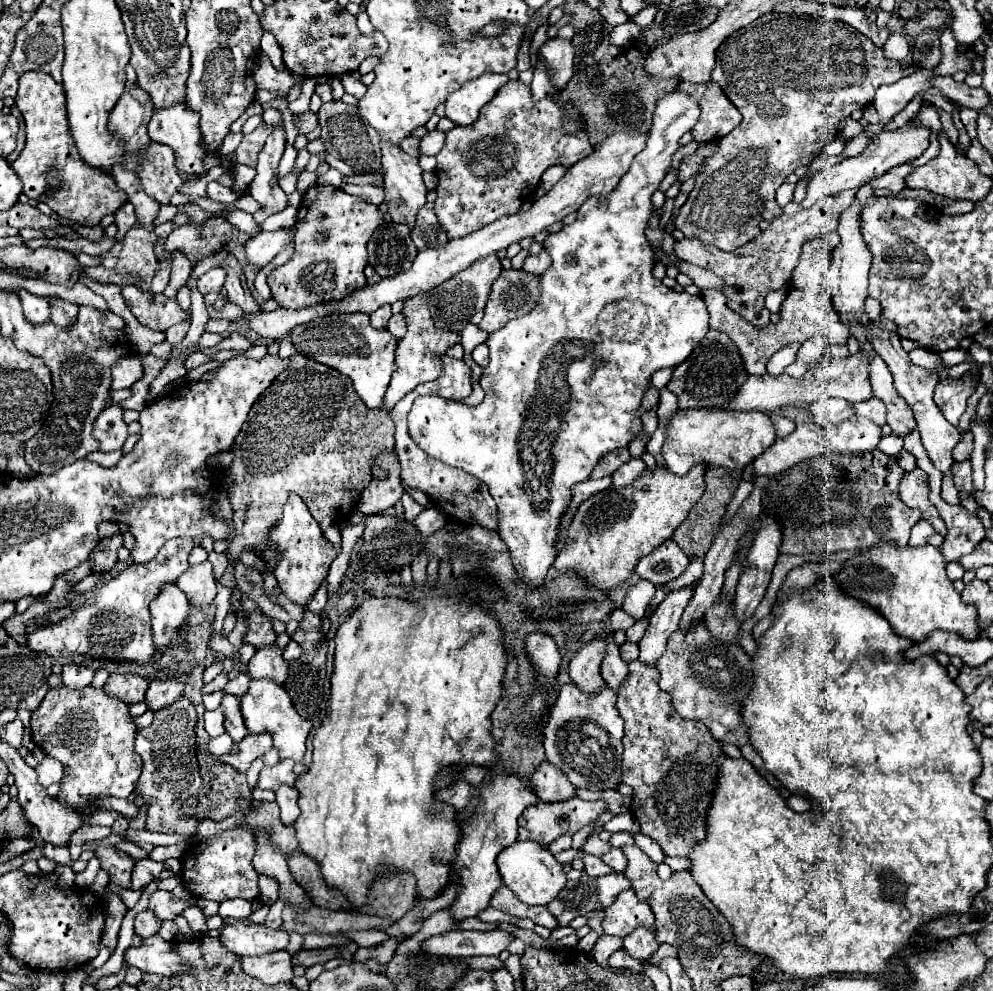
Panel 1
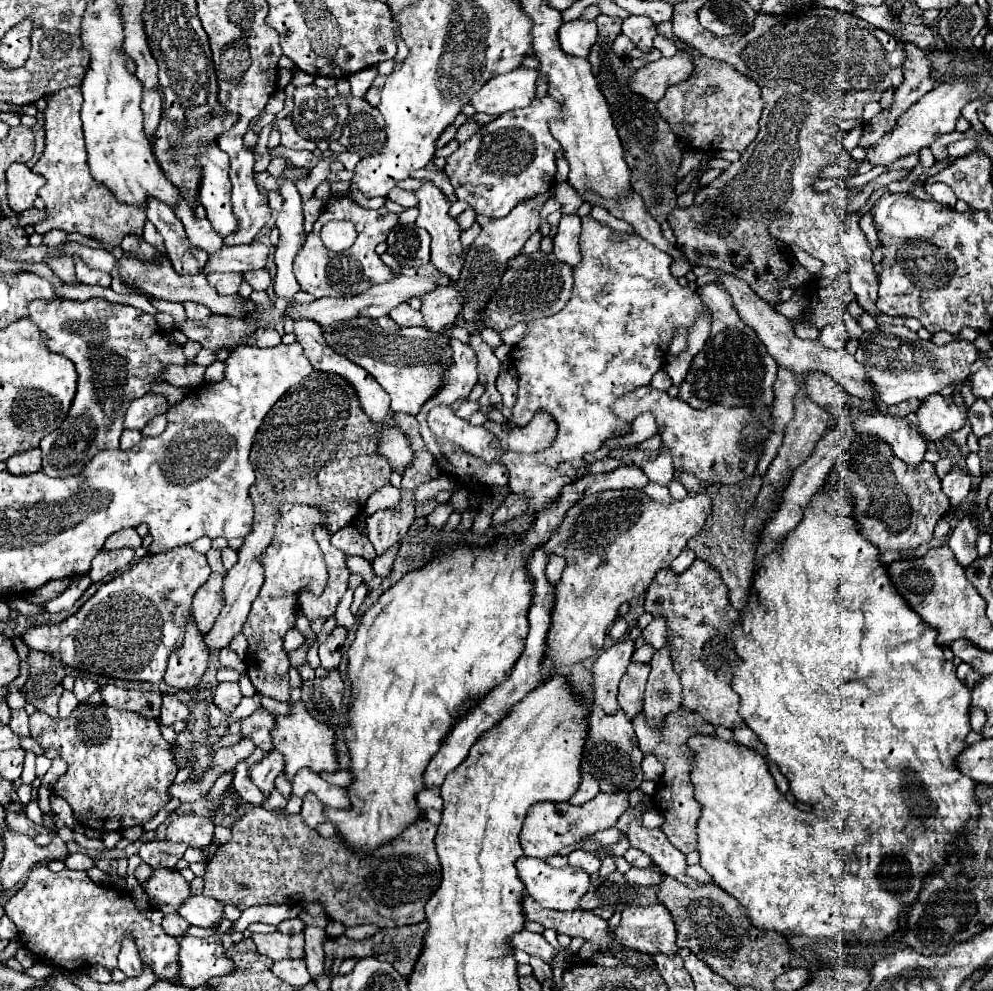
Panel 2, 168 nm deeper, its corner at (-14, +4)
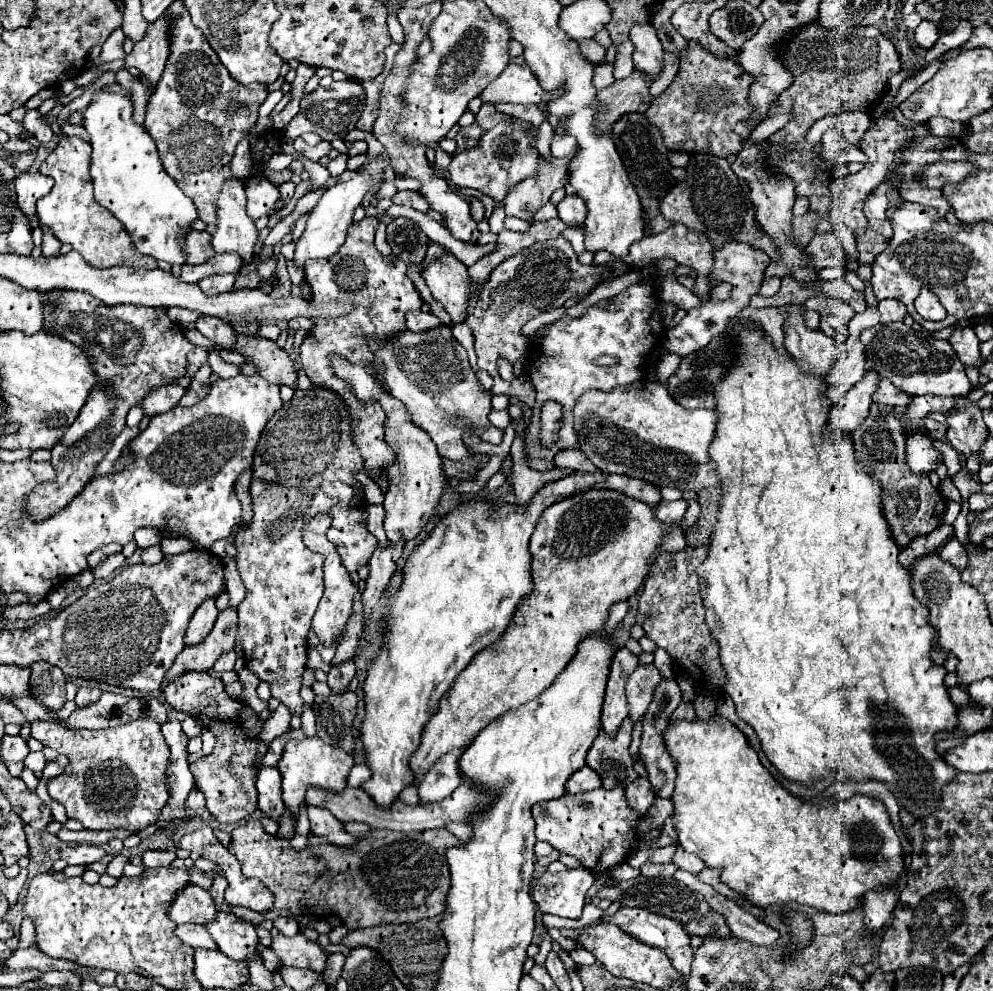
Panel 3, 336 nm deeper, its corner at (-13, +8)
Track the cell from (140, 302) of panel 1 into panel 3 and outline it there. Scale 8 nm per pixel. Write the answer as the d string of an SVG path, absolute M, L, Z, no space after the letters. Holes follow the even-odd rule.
M237 335L237 349L249 357L249 363L259 367L259 375L265 377L269 383L289 385L297 389L297 373L293 369L291 359L283 349L277 347L275 341L255 337Z

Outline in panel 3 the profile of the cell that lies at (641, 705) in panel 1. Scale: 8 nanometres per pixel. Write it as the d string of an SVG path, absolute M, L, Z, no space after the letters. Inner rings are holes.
M681 701L679 707L673 711L671 719L685 719L685 721L693 721L693 719L695 719L695 709L693 709L693 705L687 703L687 701Z

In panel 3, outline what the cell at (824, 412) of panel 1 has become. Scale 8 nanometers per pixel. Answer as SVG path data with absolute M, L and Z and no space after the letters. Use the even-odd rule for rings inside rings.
M785 305L785 349L799 363L801 371L813 375L827 375L833 367L833 357L837 357L837 345L823 331L813 331L803 321L801 305Z

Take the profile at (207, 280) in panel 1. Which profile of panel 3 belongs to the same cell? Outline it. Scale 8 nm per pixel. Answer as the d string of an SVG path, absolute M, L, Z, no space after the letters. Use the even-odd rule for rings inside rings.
M229 273L229 275L213 275L213 277L205 277L201 283L199 283L199 289L207 295L221 295L221 293L227 293L233 289L233 283L235 283L235 275Z

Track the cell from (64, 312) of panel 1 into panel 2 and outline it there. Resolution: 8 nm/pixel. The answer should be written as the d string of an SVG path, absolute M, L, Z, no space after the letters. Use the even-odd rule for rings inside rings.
M68 259L62 261L50 261L50 269L58 279L62 279L66 285L76 285L76 273L74 273L74 263Z

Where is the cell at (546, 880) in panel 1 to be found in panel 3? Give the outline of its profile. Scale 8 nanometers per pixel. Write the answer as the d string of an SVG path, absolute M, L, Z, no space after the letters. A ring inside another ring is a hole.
M565 869L559 873L543 873L533 887L533 901L541 913L567 919L579 919L585 895L595 877L587 869Z

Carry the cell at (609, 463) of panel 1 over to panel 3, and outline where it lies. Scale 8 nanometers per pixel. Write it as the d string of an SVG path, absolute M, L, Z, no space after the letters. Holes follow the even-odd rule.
M565 449L555 455L555 467L567 467L573 471L595 471L595 465L577 449Z

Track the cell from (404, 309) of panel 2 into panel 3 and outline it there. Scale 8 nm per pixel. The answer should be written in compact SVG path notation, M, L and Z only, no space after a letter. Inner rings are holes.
M423 311L407 313L407 329L415 331L415 333L429 331L429 329L435 329L439 325L441 325L441 321L433 313L423 313Z

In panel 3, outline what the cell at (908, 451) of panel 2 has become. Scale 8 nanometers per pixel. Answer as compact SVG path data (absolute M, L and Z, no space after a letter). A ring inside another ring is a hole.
M913 433L909 437L909 445L907 445L907 465L911 467L913 473L933 473L937 471L937 463L943 461L941 451L937 451L933 447L933 441L929 435L921 435L921 433Z

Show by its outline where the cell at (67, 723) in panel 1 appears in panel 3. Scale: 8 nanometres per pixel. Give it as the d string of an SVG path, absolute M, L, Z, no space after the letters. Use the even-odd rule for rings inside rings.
M35 721L31 723L31 737L35 737L39 743L43 743L45 747L51 747L51 749L57 749L61 755L65 755L71 763L73 763L73 769L71 773L67 775L59 775L59 777L53 777L47 781L47 793L53 801L61 803L67 811L67 817L71 819L77 819L83 823L85 829L95 829L95 831L109 831L109 829L127 829L131 833L137 833L149 825L153 825L157 821L157 817L161 815L161 809L165 807L167 799L169 799L169 791L167 791L167 785L165 785L165 769L169 767L169 747L165 743L165 737L161 733L161 725L157 725L155 721L129 721L129 725L119 725L119 727L113 727L113 729L99 729L99 731L77 731L77 733L71 733L67 731L61 723L57 721Z

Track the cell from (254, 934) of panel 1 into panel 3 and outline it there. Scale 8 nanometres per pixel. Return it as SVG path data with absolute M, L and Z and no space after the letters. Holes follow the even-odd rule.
M297 933L295 937L277 935L273 939L271 949L277 953L277 957L281 959L283 965L307 967L307 969L313 969L317 973L325 971L327 953L317 943L305 939L301 933Z

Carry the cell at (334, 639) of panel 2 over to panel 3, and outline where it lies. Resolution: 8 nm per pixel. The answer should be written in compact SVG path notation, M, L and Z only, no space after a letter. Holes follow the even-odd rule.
M351 659L341 663L339 667L331 667L331 671L327 675L327 683L331 687L331 693L333 695L343 695L353 677L355 677L355 663Z

